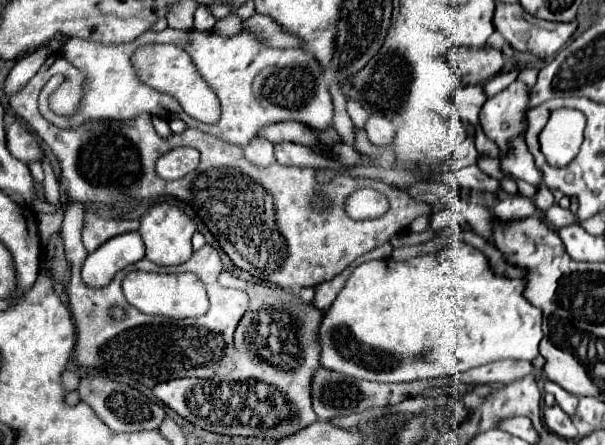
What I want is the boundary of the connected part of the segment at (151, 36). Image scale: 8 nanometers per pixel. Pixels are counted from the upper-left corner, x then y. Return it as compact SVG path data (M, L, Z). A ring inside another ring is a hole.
M164 29L164 31L146 31L142 37L134 39L132 43L122 43L122 45L100 45L100 43L94 43L94 41L84 41L84 39L68 39L64 45L62 45L62 57L68 59L78 71L84 73L84 95L82 95L82 103L80 103L80 109L78 113L70 115L70 117L76 117L80 119L80 123L88 121L88 119L110 119L112 115L124 115L124 119L120 121L128 121L128 119L134 119L138 113L150 113L150 115L158 115L158 117L166 117L166 119L182 119L186 125L190 127L196 127L200 131L206 131L210 135L218 135L218 139L222 141L228 141L228 143L234 143L234 145L248 145L250 139L242 139L242 133L230 129L230 121L224 121L224 113L222 113L222 119L216 123L216 125L204 125L204 123L198 123L194 121L192 117L188 117L182 107L178 105L176 99L172 99L170 95L164 95L164 93L158 93L146 85L142 85L136 75L134 75L134 69L130 65L130 55L142 47L142 45L148 45L148 43L172 43L176 45L176 35L180 35L176 29Z

